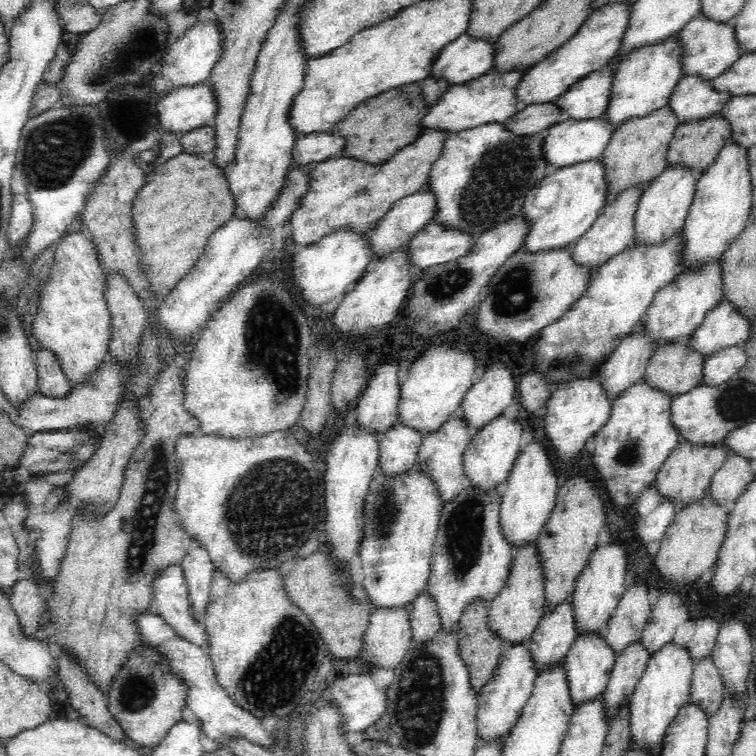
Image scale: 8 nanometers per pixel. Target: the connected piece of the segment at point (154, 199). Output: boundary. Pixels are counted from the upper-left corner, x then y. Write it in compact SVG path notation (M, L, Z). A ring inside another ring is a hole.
M182 151L176 157L166 159L156 166L150 182L142 188L135 199L133 207L135 230L138 243L145 251L146 270L149 271L153 290L162 296L168 296L175 286L196 266L201 254L204 253L210 236L235 217L237 199L228 181L227 170L217 164L214 151L204 154L189 154Z

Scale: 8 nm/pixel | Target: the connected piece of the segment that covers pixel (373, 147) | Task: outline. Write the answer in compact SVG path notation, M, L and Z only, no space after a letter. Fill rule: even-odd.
M411 82L389 88L376 96L359 102L340 122L331 129L344 135L346 144L342 155L352 156L365 162L386 162L403 146L413 143L422 130L422 120L428 114L430 105L422 93L421 82Z

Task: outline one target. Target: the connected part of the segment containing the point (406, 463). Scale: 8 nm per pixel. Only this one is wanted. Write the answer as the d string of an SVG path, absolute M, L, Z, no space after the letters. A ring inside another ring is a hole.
M400 419L385 431L380 435L379 468L389 477L416 463L419 446L425 435Z

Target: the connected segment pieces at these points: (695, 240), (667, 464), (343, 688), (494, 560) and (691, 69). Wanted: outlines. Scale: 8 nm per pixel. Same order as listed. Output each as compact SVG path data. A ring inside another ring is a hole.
M727 139L718 156L701 174L693 206L684 224L686 250L682 270L710 259L722 258L723 252L746 227L749 212L755 199L751 174L749 147Z
M682 439L678 446L674 447L666 460L662 463L655 478L655 487L660 496L676 497L679 506L685 505L688 501L701 497L709 488L714 473L726 460L730 449L719 443L696 443Z
M371 672L338 676L320 695L342 706L346 732L364 731L387 713L389 697L384 686L374 684Z
M474 483L443 504L426 589L434 595L446 629L458 624L463 608L474 597L494 598L510 574L515 548L502 530L501 504L500 487L482 489Z
M700 11L694 15L680 30L682 45L685 46L684 64L682 64L682 76L698 73L706 78L716 78L719 74L729 69L740 56L742 47L738 41L734 19L718 21Z

